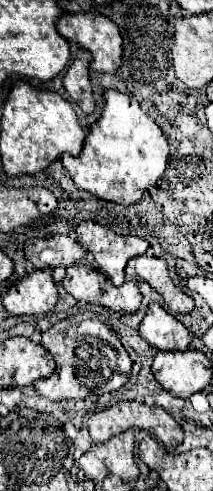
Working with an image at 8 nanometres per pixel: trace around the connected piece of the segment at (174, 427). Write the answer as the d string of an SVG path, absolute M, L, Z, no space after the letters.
M124 400L124 402L118 402L102 412L96 412L90 420L88 420L88 428L90 428L90 436L94 442L108 442L112 436L116 434L122 434L130 428L140 428L140 430L150 430L158 442L162 442L166 448L174 448L178 444L182 444L184 440L184 430L182 426L164 410L164 408L158 408L158 406L146 406L142 402L136 402L136 400Z

